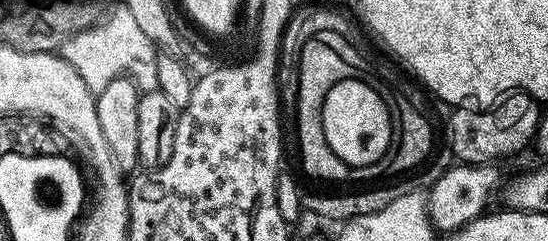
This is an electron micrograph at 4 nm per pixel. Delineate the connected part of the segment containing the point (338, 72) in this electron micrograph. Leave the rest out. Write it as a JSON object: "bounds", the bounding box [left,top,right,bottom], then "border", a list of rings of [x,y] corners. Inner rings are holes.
{"bounds":[297,38,350,183],"border":[[[306,38],[301,47],[301,64],[297,67],[297,151],[301,154],[301,167],[313,179],[322,179],[325,183],[341,183],[350,178],[350,168],[339,157],[335,157],[335,149],[327,145],[327,133],[323,133],[323,103],[327,101],[327,93],[332,87],[343,81],[344,75],[349,75],[349,67],[337,58],[328,47]]]}

